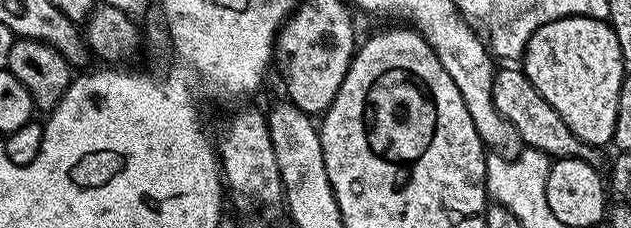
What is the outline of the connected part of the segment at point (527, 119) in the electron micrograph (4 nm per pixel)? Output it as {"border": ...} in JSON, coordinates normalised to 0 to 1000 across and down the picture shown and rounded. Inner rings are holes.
{"border":[[[819,285],[796,294],[800,294],[796,311],[792,298],[781,316],[784,478],[816,557],[827,632],[846,662],[868,667],[878,702],[938,702],[941,693],[938,680],[943,675],[941,649],[918,601],[911,601],[911,583],[905,583],[899,531],[892,531],[892,513],[886,513],[886,496],[880,496],[880,478],[873,478],[873,461],[867,461],[867,443],[854,408],[854,390],[848,390],[848,373],[842,373],[830,307]]]}

